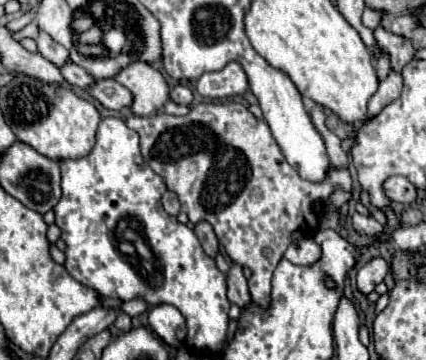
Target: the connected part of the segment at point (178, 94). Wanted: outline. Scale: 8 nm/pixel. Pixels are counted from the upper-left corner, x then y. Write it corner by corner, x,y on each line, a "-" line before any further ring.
177,85
171,89
171,101
175,101
177,105
191,105
191,99
193,99
193,93
185,85

